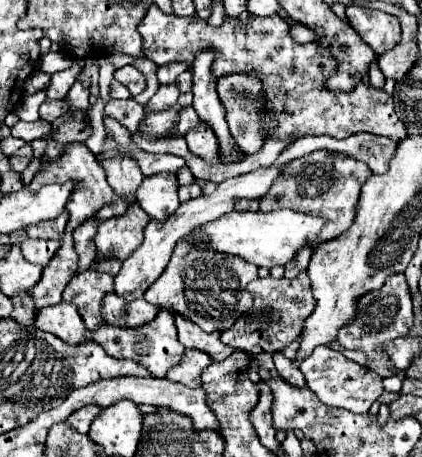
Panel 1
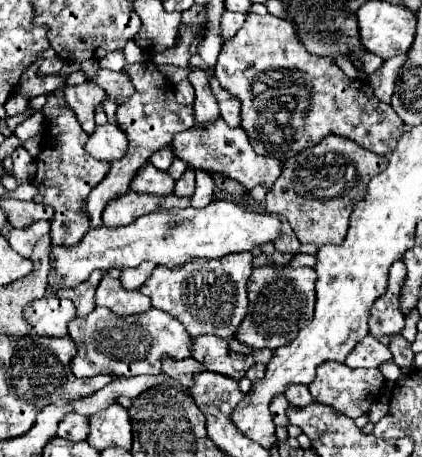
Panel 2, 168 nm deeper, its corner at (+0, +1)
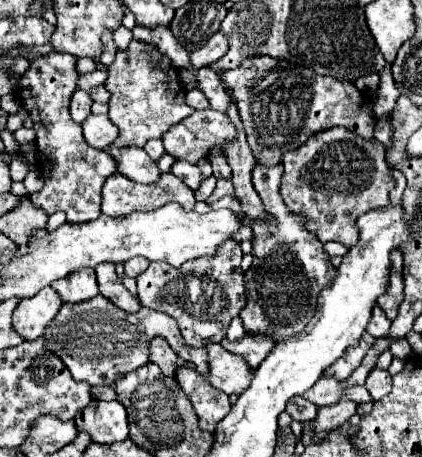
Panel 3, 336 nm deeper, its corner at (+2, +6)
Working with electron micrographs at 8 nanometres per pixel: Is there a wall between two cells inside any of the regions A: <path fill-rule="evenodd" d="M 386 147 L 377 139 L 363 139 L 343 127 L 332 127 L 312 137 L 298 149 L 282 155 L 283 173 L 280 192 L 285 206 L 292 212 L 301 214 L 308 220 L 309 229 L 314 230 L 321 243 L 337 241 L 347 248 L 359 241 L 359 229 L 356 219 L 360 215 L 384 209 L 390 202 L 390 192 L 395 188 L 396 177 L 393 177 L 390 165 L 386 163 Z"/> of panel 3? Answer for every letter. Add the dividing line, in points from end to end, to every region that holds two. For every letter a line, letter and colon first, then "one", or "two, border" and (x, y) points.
A: one

